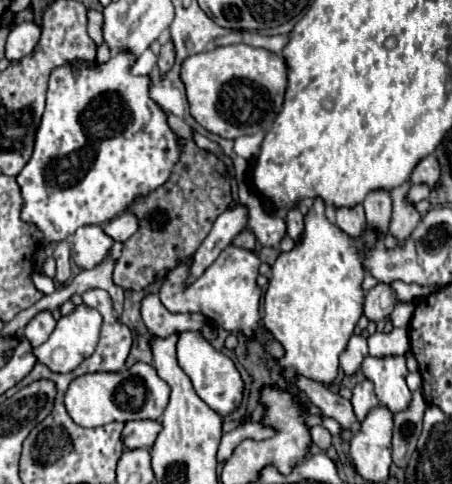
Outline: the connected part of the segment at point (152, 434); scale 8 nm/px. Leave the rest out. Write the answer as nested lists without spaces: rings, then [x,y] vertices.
[[[140,419],[140,421],[128,421],[124,431],[122,431],[122,443],[128,449],[138,449],[138,447],[152,447],[162,425],[160,421],[152,419]]]

